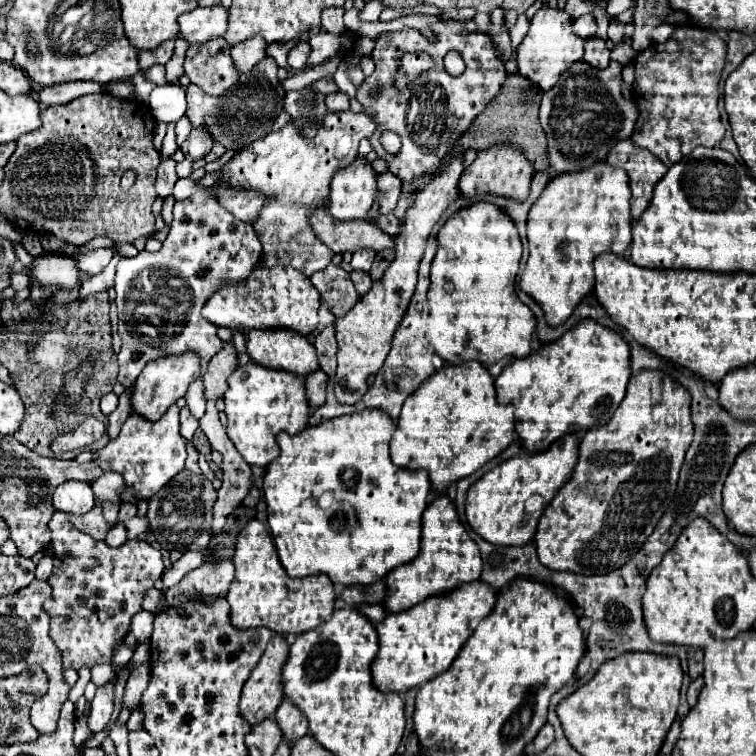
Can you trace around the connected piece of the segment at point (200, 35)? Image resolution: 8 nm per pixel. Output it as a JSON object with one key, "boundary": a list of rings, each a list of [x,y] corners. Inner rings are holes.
{"boundary":[[[220,3],[214,7],[196,7],[194,11],[178,17],[180,35],[188,43],[204,43],[212,37],[222,37],[226,31],[228,9]]]}

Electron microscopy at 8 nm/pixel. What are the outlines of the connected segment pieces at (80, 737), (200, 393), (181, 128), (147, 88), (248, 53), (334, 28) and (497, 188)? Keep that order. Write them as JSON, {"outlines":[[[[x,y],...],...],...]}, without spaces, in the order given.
{"outlines":[[[[79,717],[75,721],[75,731],[73,735],[73,741],[77,747],[82,747],[86,740],[92,735],[90,729],[88,728],[86,718]]],[[[196,379],[190,384],[184,396],[186,405],[190,409],[190,413],[200,419],[202,413],[206,411],[206,401],[204,401],[204,387],[202,387],[202,379]]],[[[184,115],[184,117],[176,123],[176,137],[178,137],[178,145],[184,141],[184,137],[188,137],[188,135],[190,135],[190,131],[192,131],[192,123],[190,123],[190,119]]],[[[136,75],[136,77],[132,77],[130,79],[134,85],[136,85],[136,95],[140,97],[140,101],[148,101],[148,97],[150,97],[150,93],[152,93],[152,89],[156,87],[152,81],[146,81],[144,79],[144,75]]],[[[250,37],[246,41],[236,43],[230,53],[232,53],[240,73],[246,73],[266,55],[266,41],[262,41],[262,37]]],[[[330,7],[330,9],[322,11],[322,29],[328,31],[328,33],[346,31],[342,15],[344,15],[344,9],[340,9],[340,7]]],[[[494,145],[490,149],[478,151],[472,165],[468,165],[460,177],[460,193],[462,195],[474,195],[474,193],[498,193],[504,197],[512,197],[518,201],[524,201],[530,193],[530,183],[534,177],[534,169],[530,161],[526,161],[526,153],[520,149],[514,149],[514,145]]]]}

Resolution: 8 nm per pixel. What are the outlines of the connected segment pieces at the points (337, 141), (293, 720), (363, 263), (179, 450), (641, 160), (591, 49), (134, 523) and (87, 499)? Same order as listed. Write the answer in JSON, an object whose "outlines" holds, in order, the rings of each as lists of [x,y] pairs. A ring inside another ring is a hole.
{"outlines":[[[[352,109],[340,113],[326,113],[318,133],[310,139],[298,131],[298,125],[290,121],[276,133],[266,135],[264,139],[254,141],[230,163],[222,167],[220,185],[242,185],[246,189],[258,189],[262,193],[276,195],[262,211],[258,221],[254,223],[256,233],[262,241],[262,265],[294,265],[304,275],[312,275],[324,269],[332,261],[332,251],[316,239],[308,225],[308,213],[316,207],[324,205],[328,197],[328,185],[332,175],[352,163],[358,155],[358,143],[364,137],[370,137],[376,129],[374,117],[366,113],[366,109],[354,113]]],[[[282,701],[278,711],[276,711],[276,723],[282,731],[282,735],[288,739],[288,741],[296,741],[298,737],[306,735],[308,733],[308,721],[306,721],[306,715],[290,701]]],[[[356,249],[352,255],[352,267],[362,269],[362,271],[370,271],[374,255],[376,255],[374,249]]],[[[170,405],[168,411],[158,421],[146,421],[144,417],[132,413],[116,439],[112,439],[106,447],[94,451],[98,455],[94,463],[100,469],[118,471],[124,475],[124,481],[134,489],[138,499],[150,499],[156,491],[160,491],[176,473],[182,471],[186,461],[186,441],[180,435],[178,421],[178,405]]],[[[630,137],[618,141],[610,149],[606,161],[608,165],[622,167],[628,173],[632,187],[632,217],[638,219],[652,199],[654,185],[666,175],[668,167],[662,165],[662,161],[658,161],[658,157],[654,157],[648,149],[638,149]]],[[[588,37],[584,45],[584,61],[588,61],[592,67],[604,69],[610,63],[610,49],[608,43],[600,37]]],[[[144,515],[144,517],[134,517],[134,519],[126,521],[124,525],[128,529],[128,539],[136,539],[140,533],[144,533],[148,529],[150,523],[148,523],[148,517]]],[[[64,481],[54,491],[54,507],[62,513],[86,513],[94,507],[94,493],[88,483],[82,481]]]]}

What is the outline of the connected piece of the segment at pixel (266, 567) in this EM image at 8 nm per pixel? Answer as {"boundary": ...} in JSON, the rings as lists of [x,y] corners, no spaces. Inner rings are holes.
{"boundary":[[[250,519],[246,527],[238,533],[236,553],[232,557],[236,565],[236,577],[226,595],[230,603],[230,621],[236,627],[268,627],[276,633],[304,633],[316,629],[322,621],[330,619],[336,603],[334,583],[324,575],[292,579],[282,567],[272,535],[266,525],[258,519]]]}

